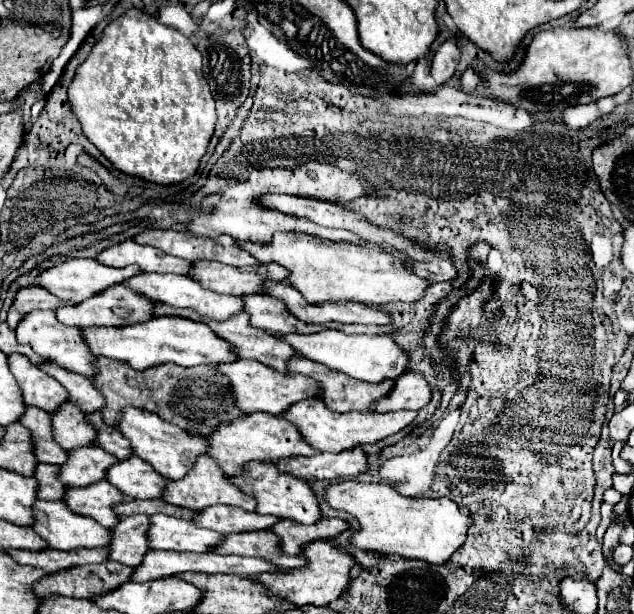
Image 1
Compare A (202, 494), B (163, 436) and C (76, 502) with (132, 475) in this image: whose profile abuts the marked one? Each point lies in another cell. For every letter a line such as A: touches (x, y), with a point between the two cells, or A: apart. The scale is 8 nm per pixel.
A: touches (164, 489)
B: touches (150, 465)
C: touches (116, 488)

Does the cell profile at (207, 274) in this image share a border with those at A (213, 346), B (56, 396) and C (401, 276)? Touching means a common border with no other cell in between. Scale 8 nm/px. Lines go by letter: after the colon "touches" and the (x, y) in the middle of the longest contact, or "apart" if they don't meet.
A: apart
B: apart
C: touches (280, 265)

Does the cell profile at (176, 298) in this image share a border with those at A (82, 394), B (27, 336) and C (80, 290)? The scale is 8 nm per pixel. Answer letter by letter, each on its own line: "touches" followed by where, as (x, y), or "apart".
A: apart
B: apart
C: touches (130, 276)

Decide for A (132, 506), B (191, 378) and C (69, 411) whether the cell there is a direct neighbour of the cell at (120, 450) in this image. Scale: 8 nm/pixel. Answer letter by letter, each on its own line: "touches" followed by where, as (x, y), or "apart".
A: apart
B: touches (104, 421)
C: touches (93, 427)

